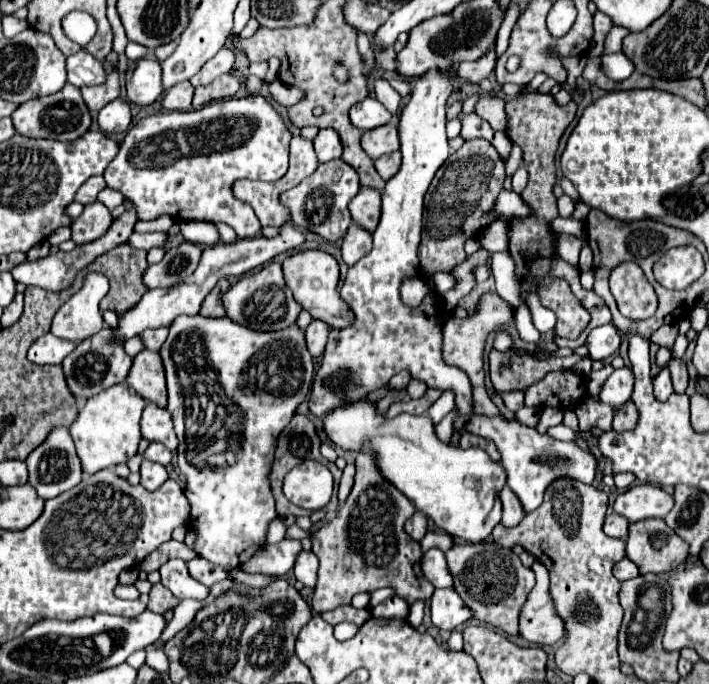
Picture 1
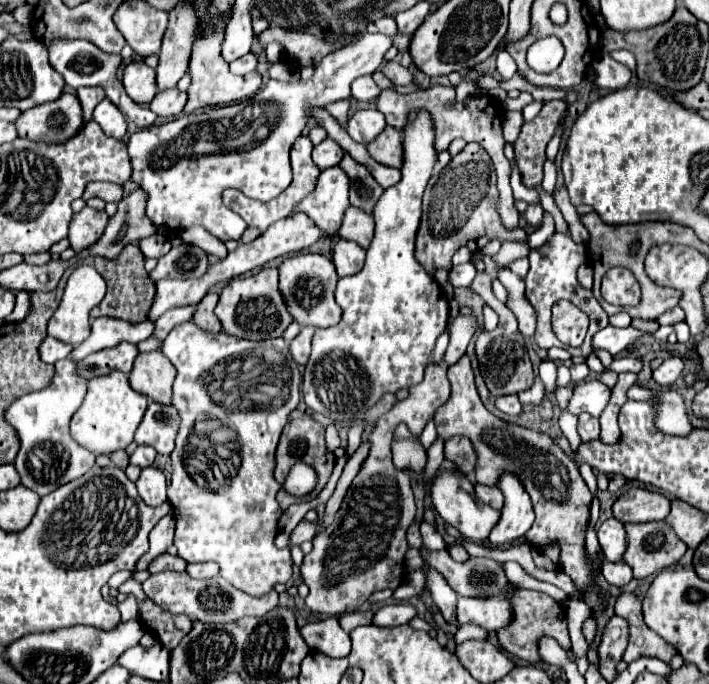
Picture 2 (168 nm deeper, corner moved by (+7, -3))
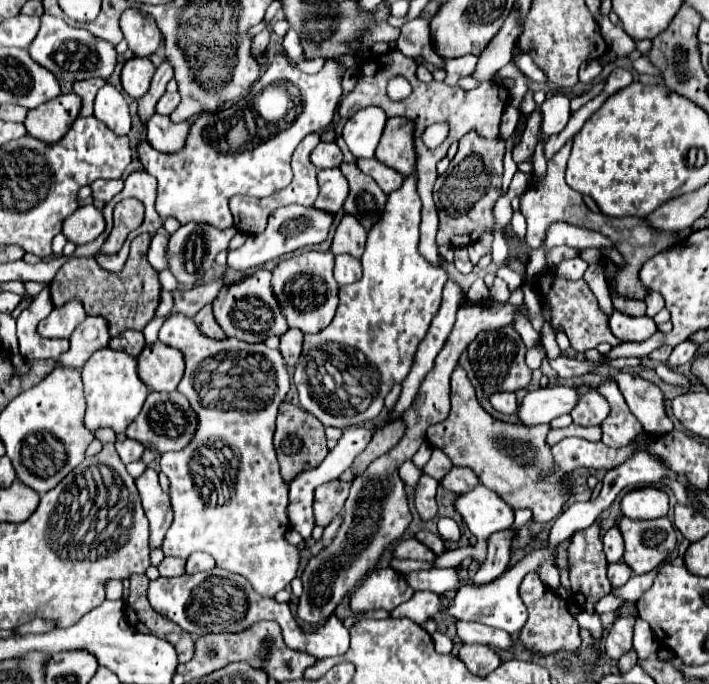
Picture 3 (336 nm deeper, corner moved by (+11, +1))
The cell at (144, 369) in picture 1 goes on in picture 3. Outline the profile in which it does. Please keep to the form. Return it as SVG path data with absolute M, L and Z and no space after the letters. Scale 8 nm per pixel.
M159 340L151 346L145 346L137 358L139 378L151 392L173 392L183 376L183 368L185 364L181 352Z

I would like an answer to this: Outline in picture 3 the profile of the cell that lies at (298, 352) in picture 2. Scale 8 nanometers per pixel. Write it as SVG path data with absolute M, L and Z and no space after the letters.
M289 328L283 336L281 336L281 354L287 362L287 366L295 366L295 362L301 356L301 346L303 346L303 334L295 328Z

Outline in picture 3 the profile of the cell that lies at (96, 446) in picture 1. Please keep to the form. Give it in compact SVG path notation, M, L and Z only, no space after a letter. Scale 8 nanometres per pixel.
M111 348L97 350L83 366L83 384L87 400L83 422L91 432L97 428L111 428L115 434L123 434L131 420L141 412L141 406L147 398L147 386L137 376L137 360L125 352L115 352Z

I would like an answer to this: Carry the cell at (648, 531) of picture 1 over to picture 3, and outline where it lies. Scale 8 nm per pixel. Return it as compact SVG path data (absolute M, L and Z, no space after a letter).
M623 518L619 530L625 538L623 562L635 574L647 574L657 568L677 546L677 534L671 520L631 520Z

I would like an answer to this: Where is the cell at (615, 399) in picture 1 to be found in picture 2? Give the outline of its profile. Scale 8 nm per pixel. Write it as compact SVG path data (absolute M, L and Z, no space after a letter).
M589 380L589 382L579 382L573 390L573 396L569 398L567 412L579 416L581 412L587 412L591 416L599 416L603 408L609 402L611 392L599 382L599 380Z

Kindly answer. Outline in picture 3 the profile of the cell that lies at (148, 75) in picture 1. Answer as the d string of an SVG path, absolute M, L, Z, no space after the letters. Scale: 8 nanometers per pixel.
M137 56L129 58L121 70L123 90L131 98L139 100L149 90L149 82L151 82L153 72L155 72L155 66L149 58L137 58Z

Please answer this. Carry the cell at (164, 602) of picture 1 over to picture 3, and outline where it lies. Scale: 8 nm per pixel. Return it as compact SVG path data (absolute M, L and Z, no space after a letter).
M137 574L129 578L131 594L125 602L125 616L133 630L159 636L173 644L177 650L179 662L187 662L193 656L193 638L179 624L173 624L169 618L153 612L147 600L147 584L149 578L145 574Z

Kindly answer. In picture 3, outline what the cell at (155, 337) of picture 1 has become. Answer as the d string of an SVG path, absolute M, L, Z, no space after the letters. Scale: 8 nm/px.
M209 282L203 286L193 286L193 288L179 288L173 292L173 310L169 312L169 316L173 314L183 314L193 318L205 304L213 302L215 296L219 294L223 282Z

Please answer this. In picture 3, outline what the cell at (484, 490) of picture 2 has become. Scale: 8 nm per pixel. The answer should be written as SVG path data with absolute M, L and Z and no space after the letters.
M453 468L453 470L441 480L441 484L443 484L447 490L455 492L455 494L463 494L463 492L469 492L469 490L477 488L481 482L477 480L477 474L475 474L473 470L469 470L469 468Z

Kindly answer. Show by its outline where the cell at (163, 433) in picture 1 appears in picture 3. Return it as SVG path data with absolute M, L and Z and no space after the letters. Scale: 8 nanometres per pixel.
M151 392L143 404L143 410L139 416L129 424L127 428L127 438L133 438L141 442L147 448L155 448L157 452L169 452L169 450L181 450L189 444L189 440L195 434L197 418L195 412L191 410L187 398L179 392Z

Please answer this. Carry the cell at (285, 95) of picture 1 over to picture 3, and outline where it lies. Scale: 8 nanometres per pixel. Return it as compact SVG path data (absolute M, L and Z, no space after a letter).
M371 158L371 160L357 160L357 166L361 168L361 172L365 172L367 176L371 176L381 186L381 190L385 194L397 190L401 186L401 182L403 182L403 176L397 170L381 164L375 158Z

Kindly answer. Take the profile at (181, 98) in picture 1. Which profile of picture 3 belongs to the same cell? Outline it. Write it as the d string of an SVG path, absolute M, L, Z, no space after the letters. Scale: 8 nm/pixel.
M165 92L163 96L161 96L161 100L157 102L157 114L165 114L165 116L169 116L175 108L177 108L177 104L179 104L179 92L175 92L175 94L169 94L169 92Z

